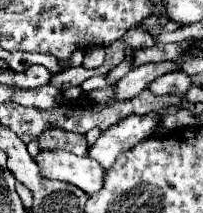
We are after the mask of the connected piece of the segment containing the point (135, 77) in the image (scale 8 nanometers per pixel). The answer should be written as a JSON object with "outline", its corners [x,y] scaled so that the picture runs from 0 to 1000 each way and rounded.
{"outline":[[[719,296],[690,315],[660,315],[631,352],[611,352],[581,390],[571,390],[571,465],[650,465],[660,446],[680,446],[700,418],[719,418],[768,362],[837,343],[837,333],[877,333],[877,296]]]}

